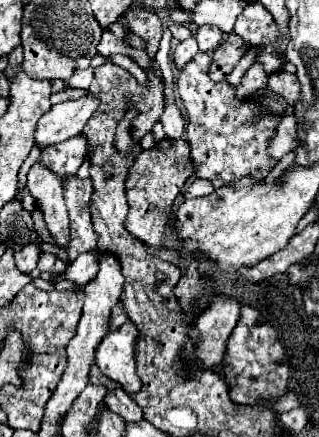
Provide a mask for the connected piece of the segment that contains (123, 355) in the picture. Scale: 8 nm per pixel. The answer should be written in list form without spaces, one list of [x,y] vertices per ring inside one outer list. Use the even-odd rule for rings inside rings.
[[[128,322],[118,330],[110,330],[96,350],[96,366],[128,394],[136,394],[142,386],[136,374],[134,344],[138,344],[138,328]]]

